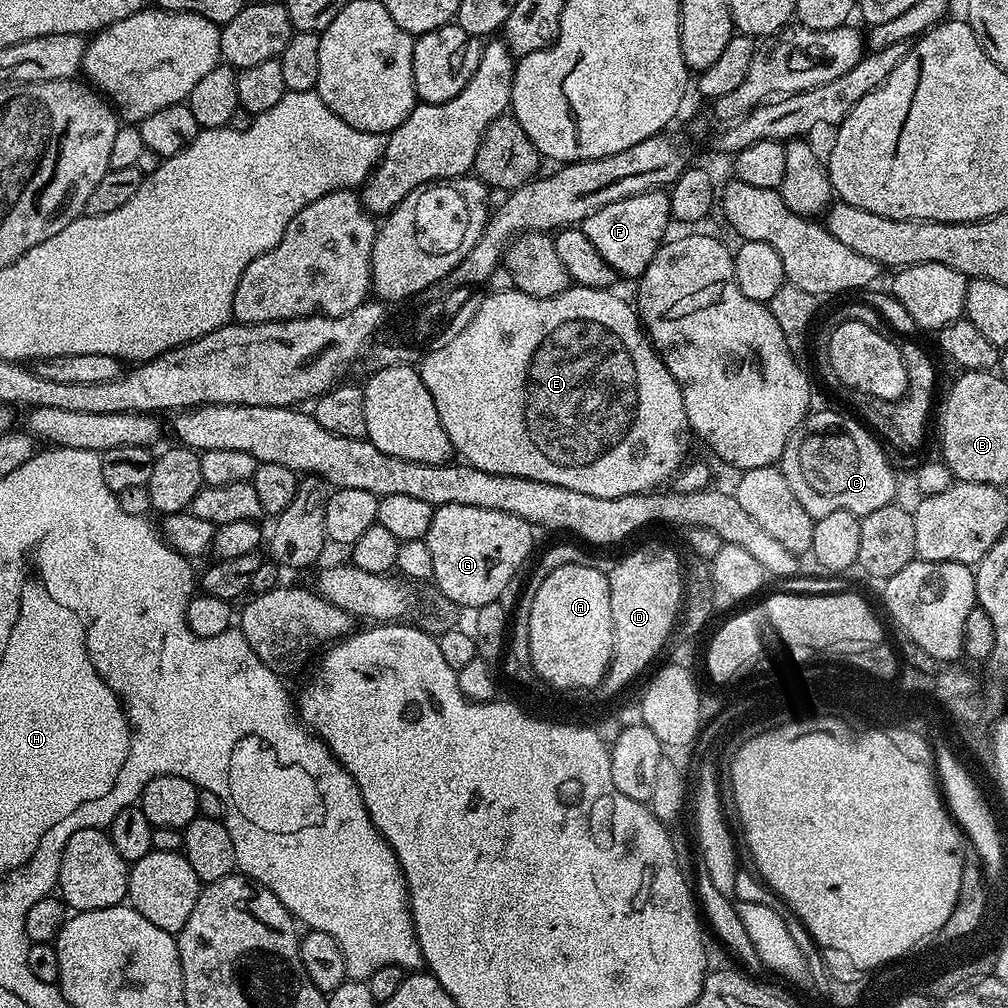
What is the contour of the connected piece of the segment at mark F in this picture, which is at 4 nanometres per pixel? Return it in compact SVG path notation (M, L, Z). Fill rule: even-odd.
M653 190L634 194L630 198L622 198L618 202L610 202L610 206L602 206L602 210L594 210L582 221L586 238L602 258L616 271L617 277L632 276L638 278L650 266L654 254L665 239L668 224L672 220L670 198L664 190Z

